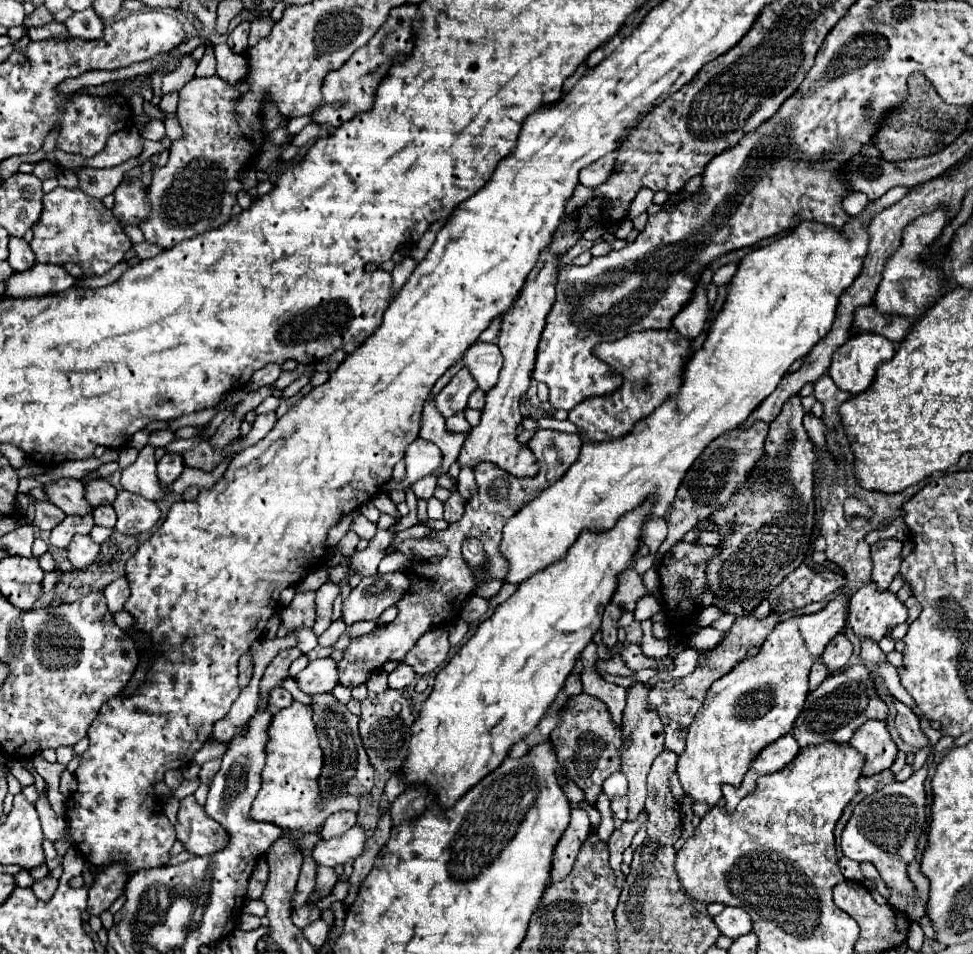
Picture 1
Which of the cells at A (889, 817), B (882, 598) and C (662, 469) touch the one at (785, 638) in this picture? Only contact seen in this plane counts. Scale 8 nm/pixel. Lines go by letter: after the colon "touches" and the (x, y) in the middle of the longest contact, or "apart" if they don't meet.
A: apart
B: touches (846, 611)
C: apart

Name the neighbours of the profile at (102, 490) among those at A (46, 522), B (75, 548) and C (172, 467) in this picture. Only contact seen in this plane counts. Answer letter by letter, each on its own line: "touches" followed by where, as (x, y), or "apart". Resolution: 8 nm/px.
A: apart
B: apart
C: apart

